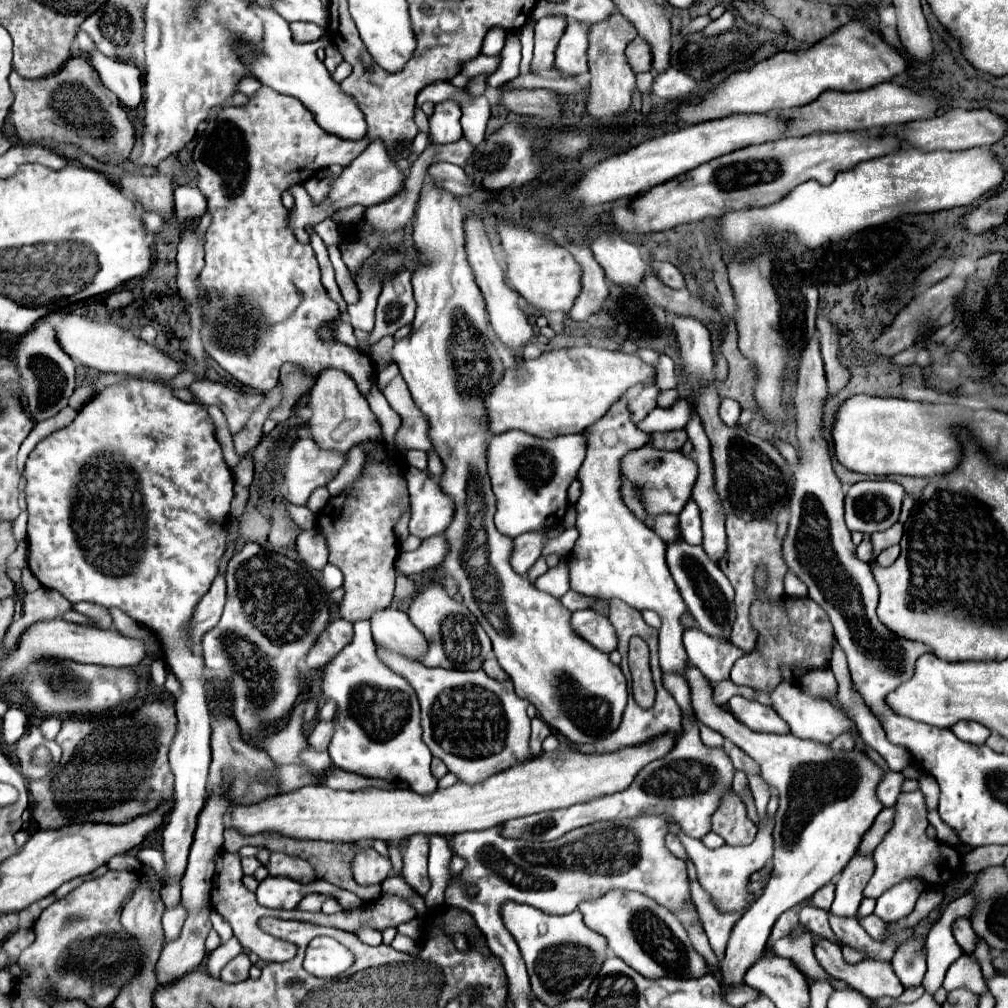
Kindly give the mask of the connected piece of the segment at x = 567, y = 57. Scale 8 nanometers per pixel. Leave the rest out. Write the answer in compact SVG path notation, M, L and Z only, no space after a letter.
M570 22L562 40L558 42L554 66L568 76L584 74L588 70L586 50L588 50L588 26L582 22Z

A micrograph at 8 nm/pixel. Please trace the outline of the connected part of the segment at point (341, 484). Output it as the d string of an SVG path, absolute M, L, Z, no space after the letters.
M354 445L346 457L346 464L344 464L336 477L327 485L331 497L339 495L360 475L365 458L365 451L362 445Z

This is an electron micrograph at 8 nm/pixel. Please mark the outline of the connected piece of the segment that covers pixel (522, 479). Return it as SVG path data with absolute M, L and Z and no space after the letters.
M520 430L496 434L488 442L486 462L496 496L494 524L504 536L516 538L524 532L542 532L562 522L568 508L566 490L586 454L584 434L568 434L542 440Z

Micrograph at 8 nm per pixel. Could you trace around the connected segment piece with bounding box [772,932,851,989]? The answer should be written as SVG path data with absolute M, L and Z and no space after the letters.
M802 932L798 938L780 938L778 942L772 942L772 950L776 956L786 956L788 960L792 960L798 966L798 970L808 978L828 980L834 988L851 988L844 981L828 976L823 968L820 968L812 954L812 932Z

